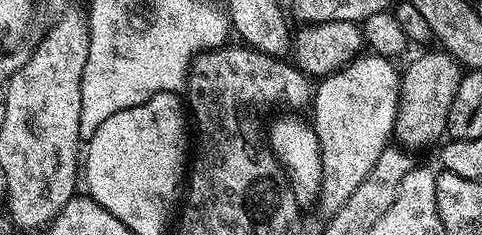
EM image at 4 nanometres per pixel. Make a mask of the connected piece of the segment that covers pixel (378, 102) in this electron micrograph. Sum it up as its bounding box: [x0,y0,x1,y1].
[310,55,401,215]

